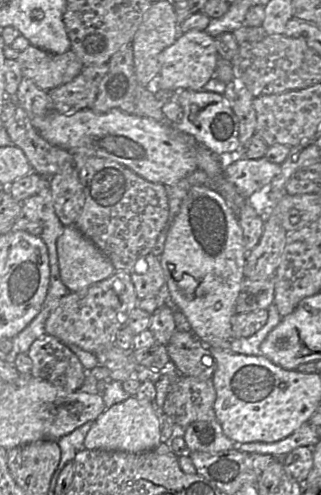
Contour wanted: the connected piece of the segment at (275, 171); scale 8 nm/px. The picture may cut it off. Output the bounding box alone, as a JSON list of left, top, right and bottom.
[223,158,280,199]

